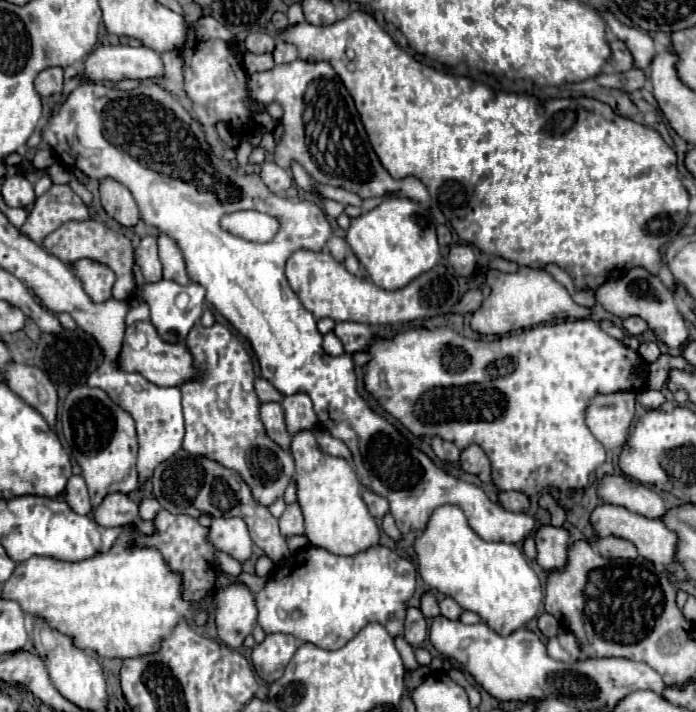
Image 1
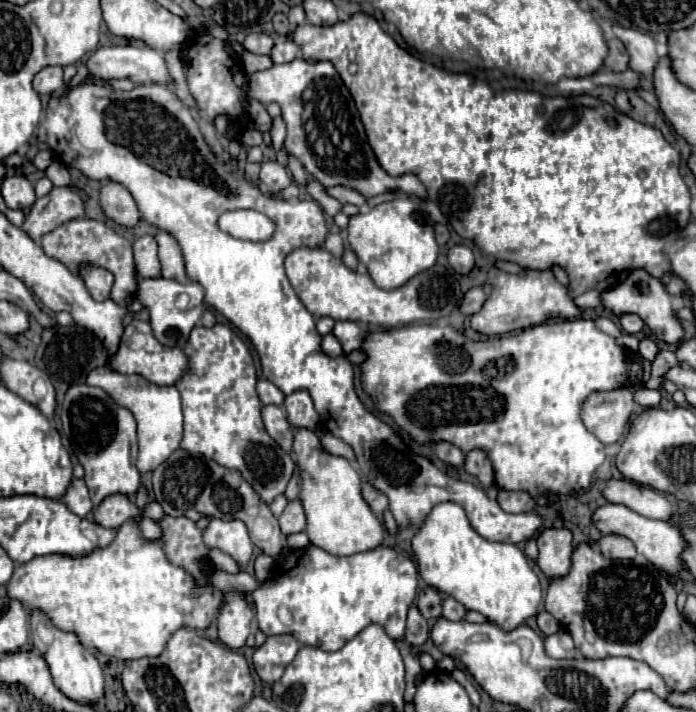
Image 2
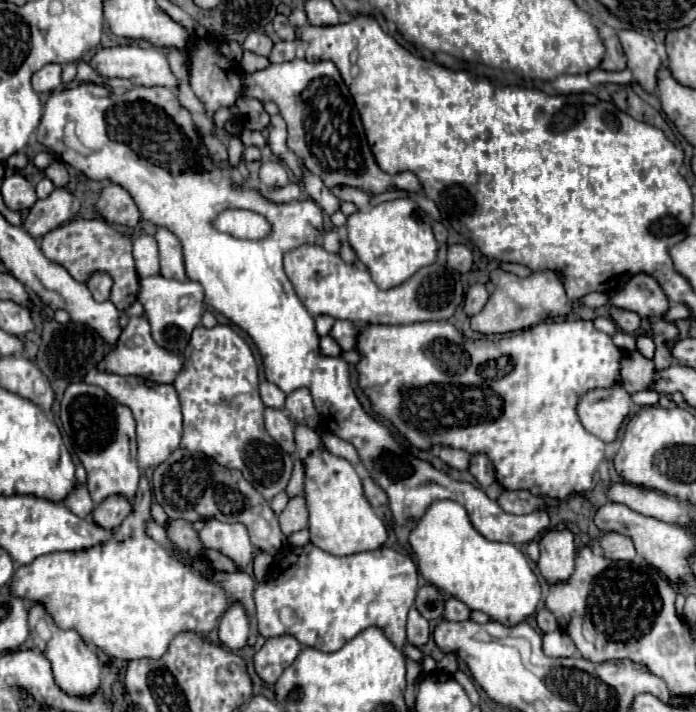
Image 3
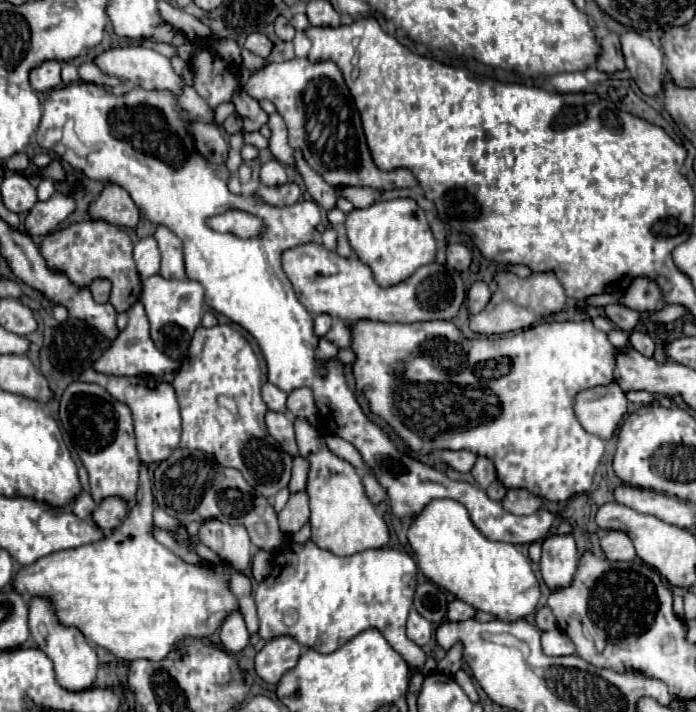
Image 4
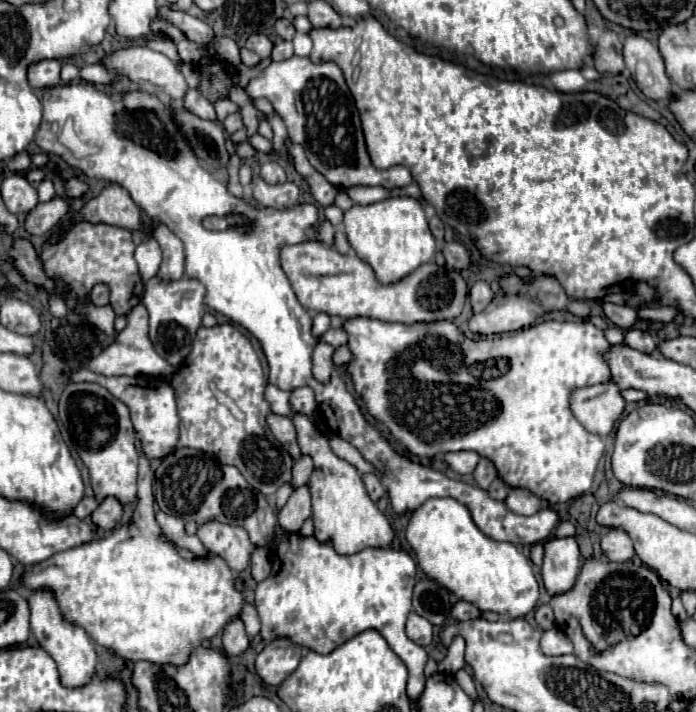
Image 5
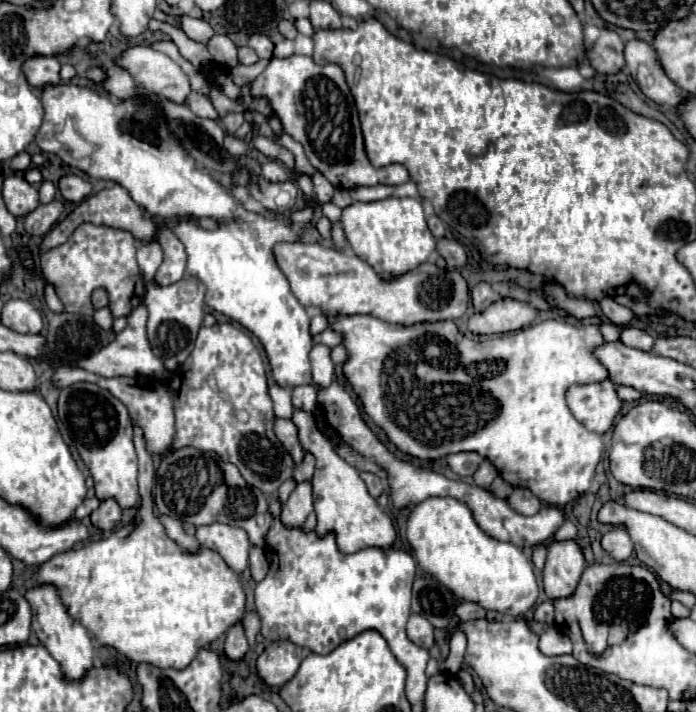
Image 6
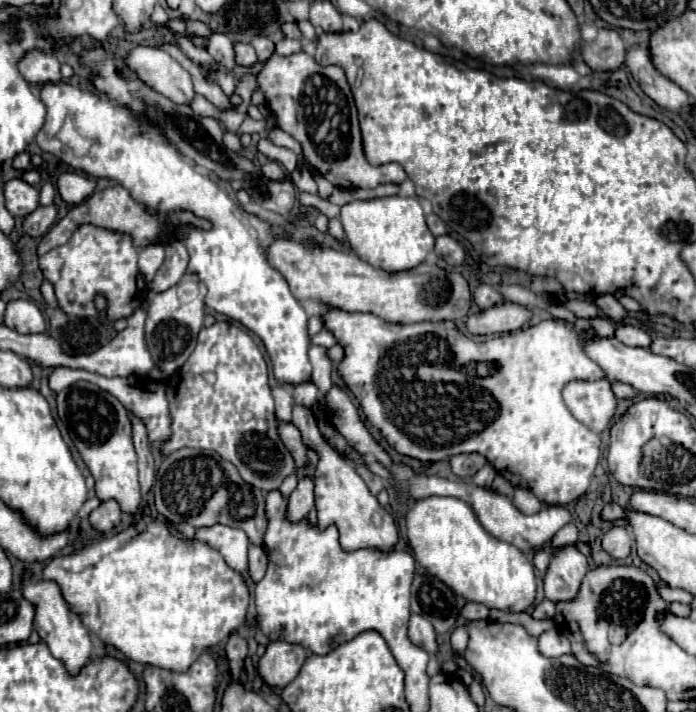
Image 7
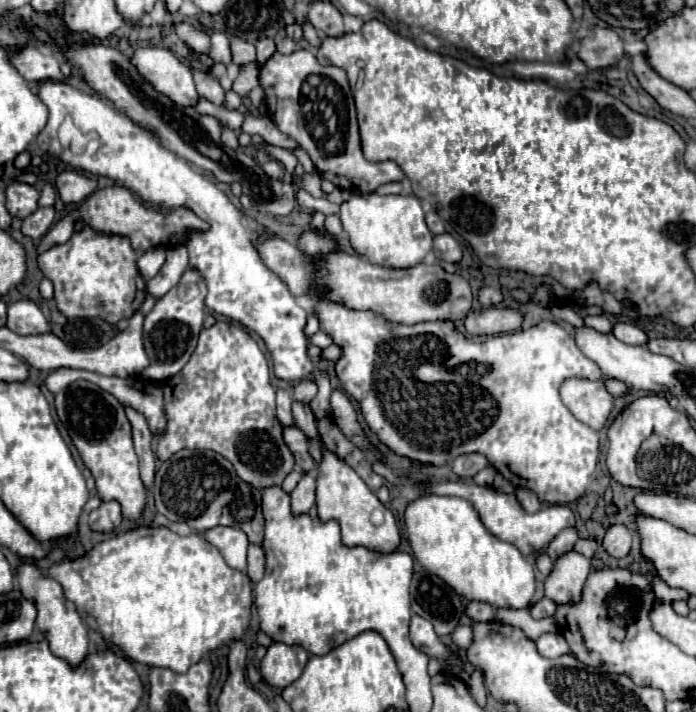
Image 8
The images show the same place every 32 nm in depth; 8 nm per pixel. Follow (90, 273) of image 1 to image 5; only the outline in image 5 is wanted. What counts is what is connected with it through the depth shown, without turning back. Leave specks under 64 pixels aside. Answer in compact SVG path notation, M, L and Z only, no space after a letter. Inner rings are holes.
M104 284L94 286L94 290L92 290L92 302L96 306L106 306L108 304L108 288Z

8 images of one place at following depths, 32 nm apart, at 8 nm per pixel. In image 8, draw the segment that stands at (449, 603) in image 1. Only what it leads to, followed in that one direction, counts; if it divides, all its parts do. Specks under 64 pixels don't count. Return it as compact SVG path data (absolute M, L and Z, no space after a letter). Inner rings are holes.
M470 602L466 606L466 614L474 622L492 622L496 618L496 608L488 602Z

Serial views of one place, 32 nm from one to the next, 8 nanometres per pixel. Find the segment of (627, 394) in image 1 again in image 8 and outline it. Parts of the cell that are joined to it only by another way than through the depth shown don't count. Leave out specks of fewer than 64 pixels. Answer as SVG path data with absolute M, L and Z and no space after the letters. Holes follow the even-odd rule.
M568 378L560 386L560 396L566 408L592 430L604 428L610 410L612 396L604 388L604 380L592 382L584 378Z

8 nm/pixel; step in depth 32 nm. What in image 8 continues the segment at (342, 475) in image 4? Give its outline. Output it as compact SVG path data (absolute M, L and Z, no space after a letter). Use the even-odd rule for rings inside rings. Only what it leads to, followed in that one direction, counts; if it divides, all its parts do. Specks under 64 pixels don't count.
M294 400L292 404L292 414L294 414L294 420L296 420L296 426L308 436L308 438L316 438L318 436L318 430L316 430L316 418L310 410L308 404L300 404L298 400ZM324 452L318 468L316 504L320 520L338 520L342 528L342 542L346 546L364 546L368 550L388 554L396 552L400 546L400 530L394 514L376 498L376 494L366 486L366 482L336 454Z

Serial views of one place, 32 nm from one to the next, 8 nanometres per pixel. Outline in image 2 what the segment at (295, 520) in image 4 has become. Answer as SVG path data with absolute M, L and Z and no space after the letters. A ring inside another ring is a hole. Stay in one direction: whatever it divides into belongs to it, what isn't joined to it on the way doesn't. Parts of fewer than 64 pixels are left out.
M301 500L301 507L284 523L283 526L280 526L282 528L282 532L284 534L292 534L292 532L302 532L304 528L306 528L306 512L304 512L304 506L302 506L302 500Z

